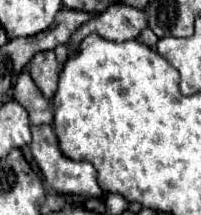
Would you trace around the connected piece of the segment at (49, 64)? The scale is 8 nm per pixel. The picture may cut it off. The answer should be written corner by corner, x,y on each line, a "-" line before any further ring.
53,51
37,53
29,63
29,71
31,71
35,85
41,89
43,97
47,101
51,101
57,91
57,79
59,79
59,71
61,71
61,65
55,59
55,53

